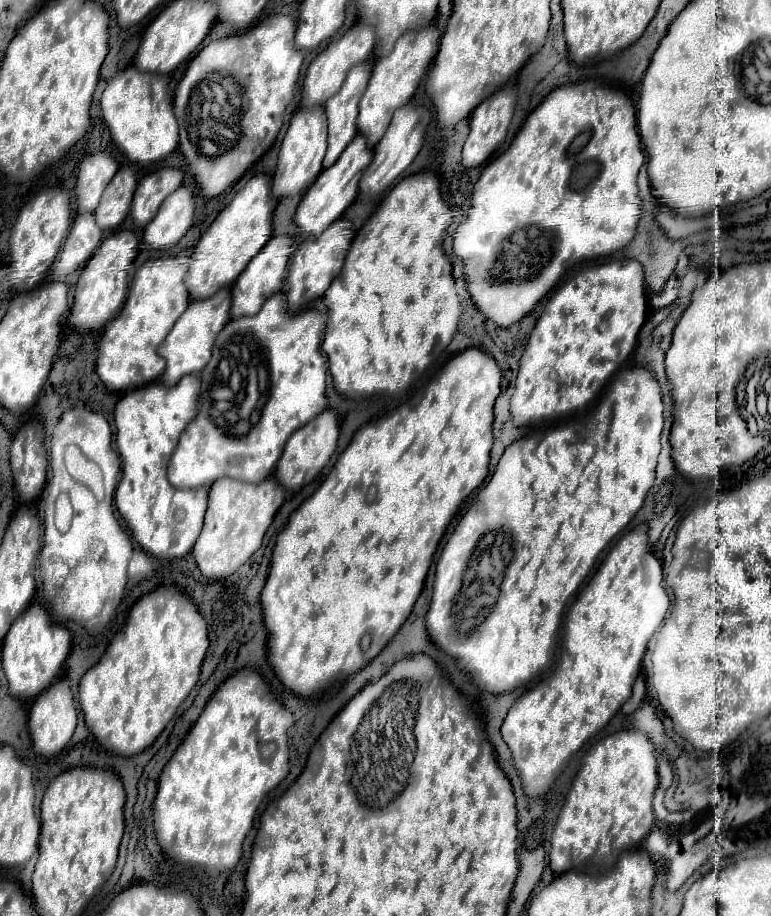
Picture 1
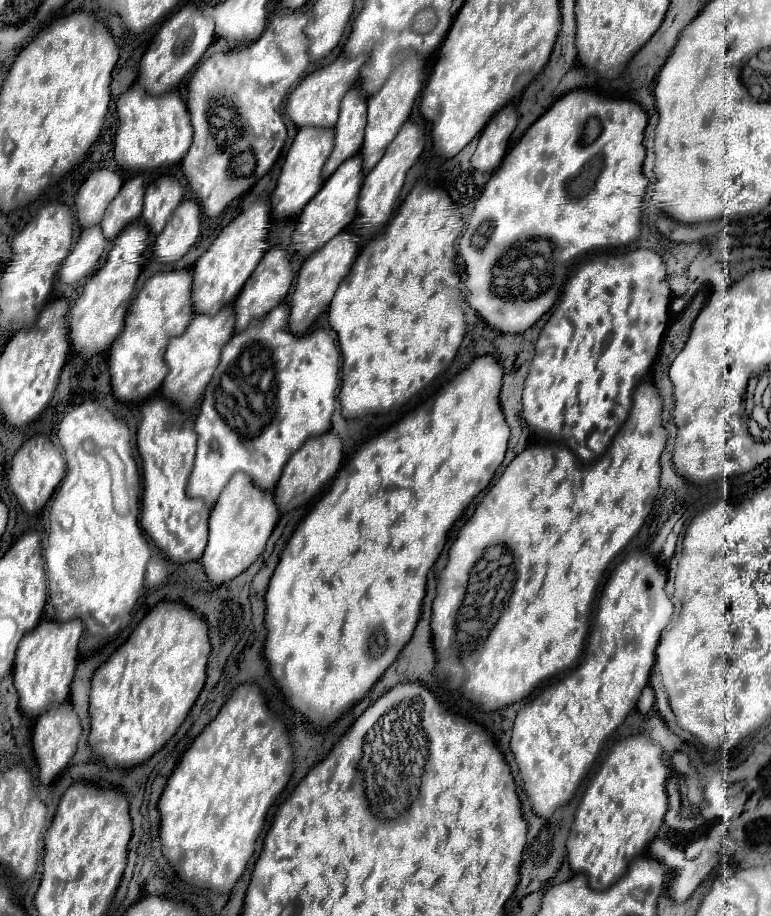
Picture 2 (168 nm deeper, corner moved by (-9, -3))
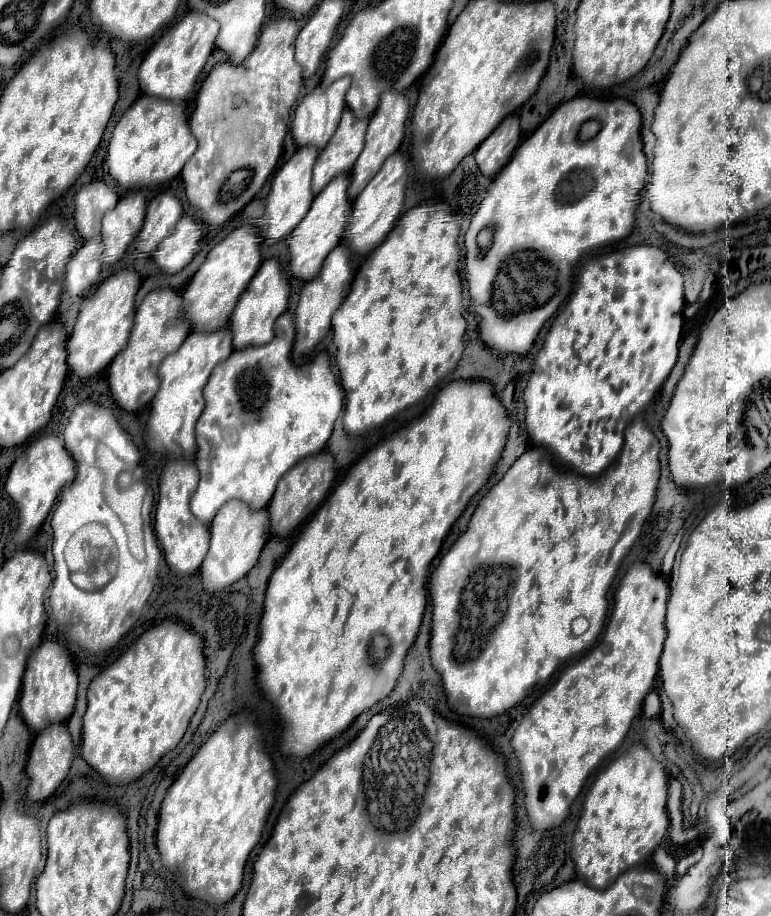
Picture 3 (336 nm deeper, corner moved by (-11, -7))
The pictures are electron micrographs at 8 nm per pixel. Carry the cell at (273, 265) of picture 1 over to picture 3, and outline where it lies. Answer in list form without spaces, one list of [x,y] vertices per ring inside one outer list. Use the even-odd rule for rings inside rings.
[[[275,258],[265,260],[259,272],[253,276],[251,284],[245,288],[243,296],[239,298],[231,314],[235,348],[245,348],[247,344],[267,344],[273,338],[273,324],[287,310],[287,304],[289,304],[289,282],[281,272],[281,264]]]

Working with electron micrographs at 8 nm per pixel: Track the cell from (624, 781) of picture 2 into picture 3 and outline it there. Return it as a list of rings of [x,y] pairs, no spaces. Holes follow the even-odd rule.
[[[645,744],[631,746],[599,774],[585,796],[571,850],[575,870],[587,872],[587,884],[593,888],[607,888],[619,874],[651,858],[669,828],[665,802],[665,768],[653,758]]]

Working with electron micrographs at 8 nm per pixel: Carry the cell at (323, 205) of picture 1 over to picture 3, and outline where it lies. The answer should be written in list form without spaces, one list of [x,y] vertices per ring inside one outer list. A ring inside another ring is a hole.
[[[349,174],[335,176],[335,180],[331,180],[331,184],[327,184],[327,188],[323,188],[313,198],[313,204],[311,204],[307,216],[291,232],[289,252],[291,252],[291,272],[295,278],[305,282],[305,280],[311,280],[311,276],[319,274],[319,268],[321,268],[327,252],[331,252],[331,248],[335,248],[341,242],[343,230],[351,218],[351,200],[347,196],[349,184],[351,184]]]

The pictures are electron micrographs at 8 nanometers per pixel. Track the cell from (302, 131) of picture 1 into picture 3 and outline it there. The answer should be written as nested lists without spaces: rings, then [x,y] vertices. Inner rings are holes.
[[[305,146],[305,148],[297,148],[297,152],[291,156],[291,160],[287,160],[277,174],[273,176],[273,184],[271,184],[271,192],[267,196],[267,208],[265,208],[265,216],[259,218],[259,230],[261,236],[275,242],[281,240],[285,236],[289,236],[293,232],[293,228],[303,220],[305,212],[309,210],[311,202],[313,202],[313,192],[311,192],[311,172],[313,166],[317,162],[319,156],[319,148],[313,146]]]

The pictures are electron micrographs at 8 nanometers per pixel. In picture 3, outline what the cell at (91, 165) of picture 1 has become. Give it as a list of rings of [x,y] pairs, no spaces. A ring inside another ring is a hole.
[[[101,180],[85,184],[75,194],[75,228],[77,228],[77,232],[85,240],[97,238],[101,232],[103,214],[107,210],[115,208],[117,202],[119,202],[119,196],[109,184],[101,182]]]

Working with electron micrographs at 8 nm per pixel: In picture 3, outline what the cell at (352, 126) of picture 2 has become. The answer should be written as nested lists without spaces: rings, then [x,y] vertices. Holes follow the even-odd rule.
[[[349,108],[343,110],[337,132],[321,150],[313,168],[313,194],[319,194],[337,174],[351,172],[359,152],[363,150],[367,124],[367,118],[357,118]]]

